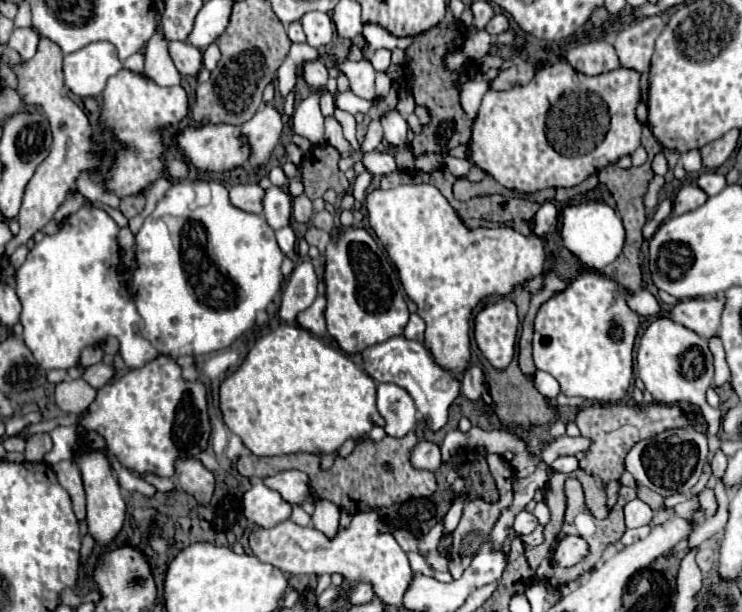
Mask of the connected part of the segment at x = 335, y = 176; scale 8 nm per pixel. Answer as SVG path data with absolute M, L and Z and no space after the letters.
M333 147L309 149L299 171L303 177L303 185L307 189L305 195L311 201L317 197L323 197L323 193L327 189L333 189L337 195L347 193L347 177L337 167L339 159L341 159L341 155Z

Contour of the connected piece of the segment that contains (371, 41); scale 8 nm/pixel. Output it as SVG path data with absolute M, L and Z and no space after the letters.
M365 23L361 35L365 39L365 45L367 45L369 53L377 51L379 47L387 47L387 49L399 47L399 49L405 49L407 45L411 45L411 37L396 37L389 31L385 31L381 25L375 25L375 23Z

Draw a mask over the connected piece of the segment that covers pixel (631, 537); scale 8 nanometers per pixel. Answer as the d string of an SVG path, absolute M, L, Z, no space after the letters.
M645 525L645 527L637 527L637 529L627 529L627 531L623 533L623 537L621 537L621 543L623 543L623 545L631 545L631 543L647 537L649 531L651 531L651 527L647 527L647 525Z

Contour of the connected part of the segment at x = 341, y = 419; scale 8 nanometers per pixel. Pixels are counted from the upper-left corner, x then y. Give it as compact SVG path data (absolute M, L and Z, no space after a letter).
M281 325L263 335L253 345L243 365L229 375L219 389L223 421L235 435L243 439L245 447L259 457L289 453L329 455L335 453L347 439L365 439L375 425L385 427L385 421L375 407L375 393L375 381L347 355L295 325Z

